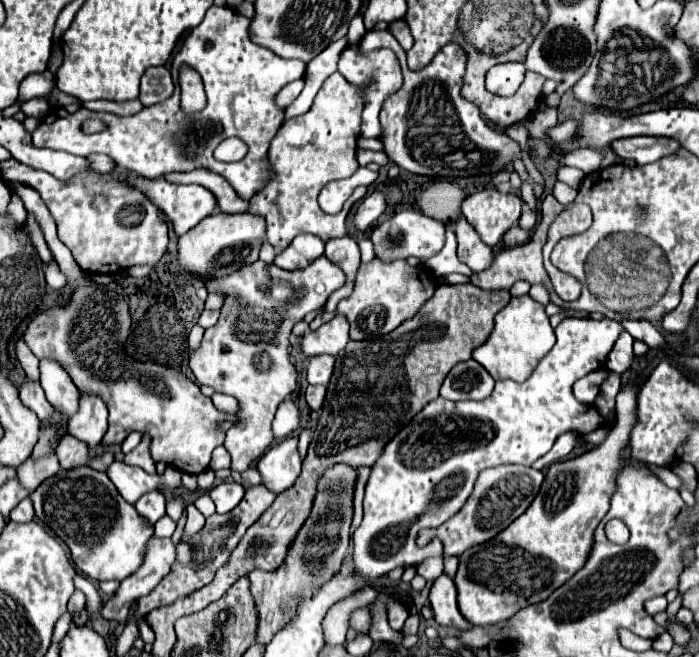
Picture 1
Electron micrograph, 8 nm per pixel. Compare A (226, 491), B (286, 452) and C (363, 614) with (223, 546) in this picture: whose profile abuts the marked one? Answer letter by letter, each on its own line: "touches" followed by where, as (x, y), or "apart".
A: touches (234, 508)
B: touches (268, 489)
C: apart

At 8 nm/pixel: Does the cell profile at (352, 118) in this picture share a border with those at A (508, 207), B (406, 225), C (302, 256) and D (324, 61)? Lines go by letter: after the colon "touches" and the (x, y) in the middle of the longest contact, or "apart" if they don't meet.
A: apart
B: apart
C: touches (301, 233)
D: touches (314, 98)

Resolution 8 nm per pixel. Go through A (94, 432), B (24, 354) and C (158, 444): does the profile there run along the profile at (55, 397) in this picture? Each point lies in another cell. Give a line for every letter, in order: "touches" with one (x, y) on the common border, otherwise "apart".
A: touches (77, 407)
B: touches (38, 370)
C: touches (64, 369)

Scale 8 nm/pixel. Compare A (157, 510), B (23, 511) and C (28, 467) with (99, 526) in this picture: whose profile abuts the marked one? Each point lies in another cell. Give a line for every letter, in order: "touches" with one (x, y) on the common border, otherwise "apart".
A: touches (142, 516)
B: touches (33, 507)
C: touches (45, 479)

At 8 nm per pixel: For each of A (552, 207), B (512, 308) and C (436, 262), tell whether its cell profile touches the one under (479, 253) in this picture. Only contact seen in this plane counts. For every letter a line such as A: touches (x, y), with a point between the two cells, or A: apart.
A: touches (490, 264)
B: apart
C: touches (457, 253)

